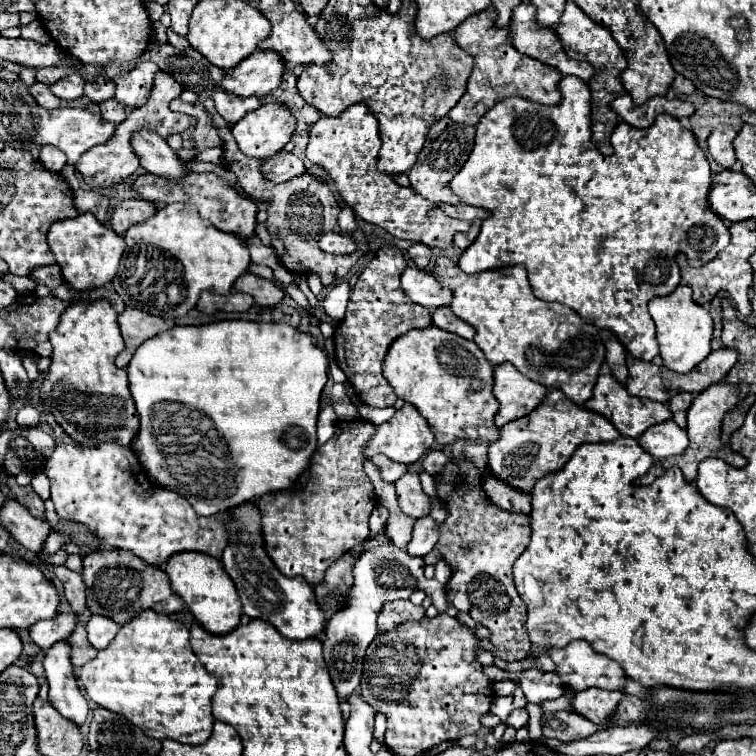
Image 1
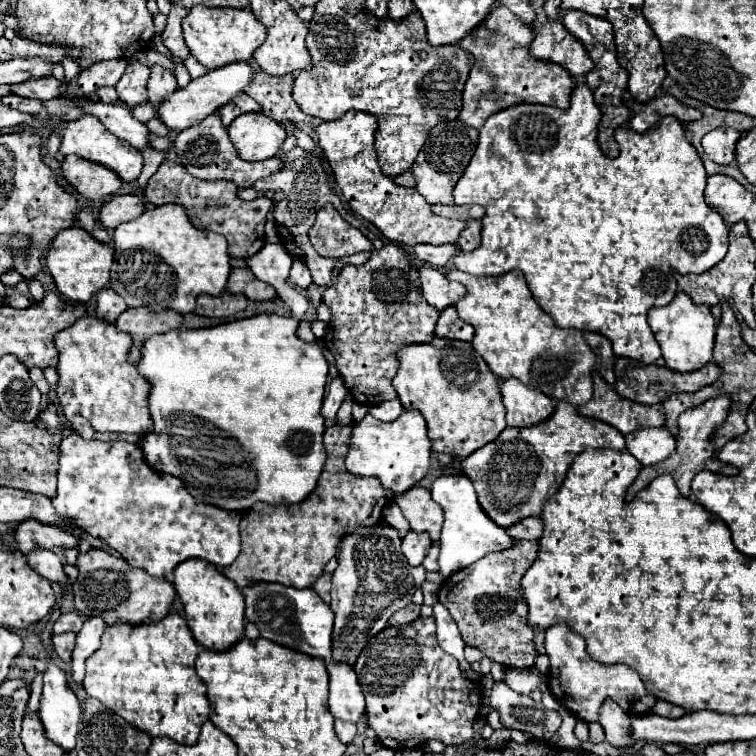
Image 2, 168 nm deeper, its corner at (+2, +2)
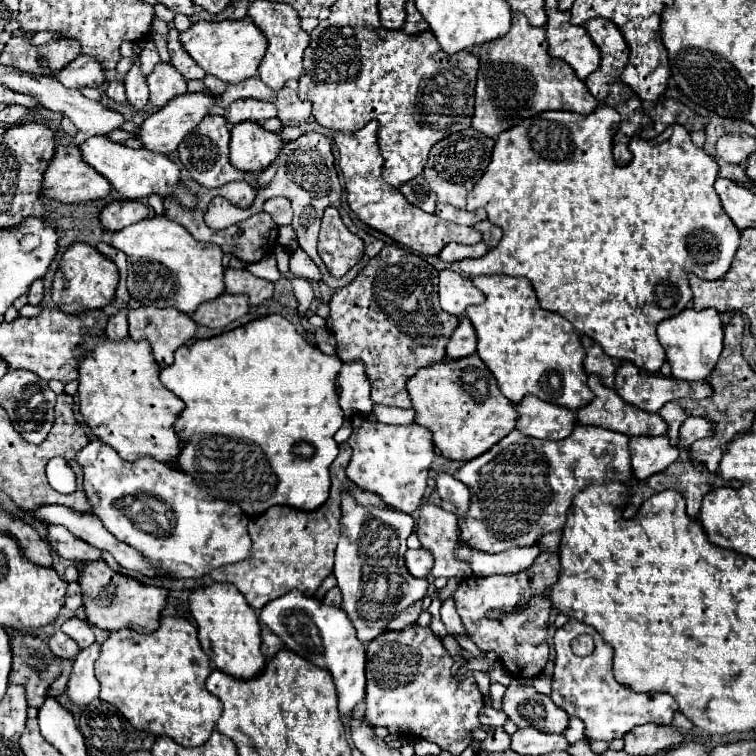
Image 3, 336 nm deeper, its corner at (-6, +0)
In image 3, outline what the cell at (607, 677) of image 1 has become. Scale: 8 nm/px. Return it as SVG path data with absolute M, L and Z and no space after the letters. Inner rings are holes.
M569 619L563 627L557 629L555 637L555 673L551 681L551 699L555 705L565 709L571 717L577 717L585 723L587 741L601 739L613 741L623 739L637 725L657 723L671 725L673 715L677 711L677 703L667 693L633 693L629 687L623 687L613 677L613 647L603 641L603 637L589 625ZM589 633L595 639L595 651L589 657L577 657L571 651L571 639Z

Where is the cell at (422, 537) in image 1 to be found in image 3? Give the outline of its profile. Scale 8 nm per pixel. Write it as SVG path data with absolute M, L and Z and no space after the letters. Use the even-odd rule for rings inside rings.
M407 549L405 553L405 565L407 571L417 577L417 579L425 579L433 567L433 559L431 553L427 549Z

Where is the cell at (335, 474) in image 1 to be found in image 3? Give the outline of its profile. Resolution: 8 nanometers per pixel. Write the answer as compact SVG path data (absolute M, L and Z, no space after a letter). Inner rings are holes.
M347 443L339 445L339 455L331 463L331 493L329 499L317 509L317 511L299 511L293 507L275 505L267 509L263 515L249 521L249 537L253 541L251 545L251 557L245 561L239 561L235 565L227 565L221 569L211 571L213 581L221 583L233 583L247 599L247 603L253 609L263 609L269 601L285 595L291 589L301 591L303 595L315 595L319 585L325 577L333 571L333 553L337 547L339 537L339 497L343 489L349 489L351 495L363 503L363 505L379 505L385 507L385 503L371 493L359 491L355 483L349 483L345 475L345 467L351 459L351 447Z

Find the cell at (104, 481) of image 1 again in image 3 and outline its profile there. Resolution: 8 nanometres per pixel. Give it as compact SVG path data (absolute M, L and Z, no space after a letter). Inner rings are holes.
M93 439L87 447L77 453L77 461L85 473L85 493L93 505L93 515L97 515L103 525L123 543L143 551L151 563L163 563L167 571L175 571L181 577L203 577L213 569L229 563L239 563L249 555L251 539L247 533L247 515L227 501L211 497L205 489L197 487L191 475L171 469L163 463L151 461L149 457L137 459L135 463L125 463L115 449L99 439Z

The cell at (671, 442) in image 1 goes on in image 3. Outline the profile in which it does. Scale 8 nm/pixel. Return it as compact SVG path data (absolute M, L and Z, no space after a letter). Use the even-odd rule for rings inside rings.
M667 435L631 437L629 451L631 451L631 469L633 469L635 479L639 479L639 481L643 481L655 473L661 473L667 465L671 465L679 457L677 447L669 445Z

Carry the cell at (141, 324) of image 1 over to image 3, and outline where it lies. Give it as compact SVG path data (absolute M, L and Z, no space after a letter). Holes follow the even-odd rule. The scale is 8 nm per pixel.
M139 307L129 311L131 339L147 339L159 367L173 363L173 353L195 337L197 325L175 307Z

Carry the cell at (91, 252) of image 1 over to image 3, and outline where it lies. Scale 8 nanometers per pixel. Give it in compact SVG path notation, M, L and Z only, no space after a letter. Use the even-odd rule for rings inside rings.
M75 243L65 251L61 259L61 267L55 273L55 279L51 285L53 303L67 315L79 315L85 311L103 309L113 301L117 281L119 281L119 273L115 263L111 263L105 255L99 255L95 247L87 243Z

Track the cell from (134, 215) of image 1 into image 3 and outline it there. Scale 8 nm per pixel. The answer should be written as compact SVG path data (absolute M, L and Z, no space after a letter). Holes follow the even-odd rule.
M117 199L107 203L101 213L99 221L107 231L119 231L127 225L133 225L149 215L149 209L141 201L127 201L127 199Z

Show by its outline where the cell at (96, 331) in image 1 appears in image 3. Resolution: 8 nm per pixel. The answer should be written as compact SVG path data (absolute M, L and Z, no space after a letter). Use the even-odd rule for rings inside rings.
M107 337L87 339L85 357L79 359L79 393L77 393L77 395L79 395L79 411L81 411L81 415L85 417L85 423L89 425L89 429L91 429L103 443L107 443L109 447L113 447L113 449L119 453L121 459L133 463L133 461L137 461L137 459L141 459L141 457L151 457L151 459L157 459L159 463L165 463L165 465L169 465L169 467L173 467L173 469L179 469L179 467L175 467L175 465L177 465L177 455L179 455L179 451L181 451L181 441L179 441L179 437L177 437L177 433L175 433L175 421L177 421L177 417L181 415L181 411L185 409L185 403L183 403L175 393L171 393L167 387L163 387L163 383L159 381L159 365L155 363L155 359L153 359L153 355L151 355L151 347L149 347L149 343L147 343L145 339L143 339L143 341L127 339L127 341L123 341L123 343L115 343L115 341L107 339Z

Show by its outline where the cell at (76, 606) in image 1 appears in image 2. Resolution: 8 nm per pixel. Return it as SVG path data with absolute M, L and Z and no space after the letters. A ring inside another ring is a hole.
M39 549L39 551L35 551L35 553L29 553L27 563L29 563L39 575L43 575L45 579L57 581L57 583L61 583L63 587L69 585L67 575L65 575L65 571L63 571L63 563L59 561L59 557L57 557L53 551Z

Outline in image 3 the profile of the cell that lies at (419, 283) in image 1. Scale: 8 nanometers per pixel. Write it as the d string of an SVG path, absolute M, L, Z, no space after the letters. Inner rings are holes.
M455 271L439 273L439 297L443 311L451 315L461 315L469 305L483 303L485 295L473 285L469 277L463 277Z

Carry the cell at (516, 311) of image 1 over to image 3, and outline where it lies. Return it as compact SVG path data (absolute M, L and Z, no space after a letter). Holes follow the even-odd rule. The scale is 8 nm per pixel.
M491 275L491 277L473 277L473 283L485 293L485 301L481 305L467 307L465 315L475 327L477 335L477 355L495 375L501 393L511 403L521 403L525 395L535 395L541 401L555 403L577 411L591 403L593 391L587 387L587 373L583 371L583 347L579 335L567 319L555 313L547 313L539 307L537 295L527 277L509 277L509 275Z

